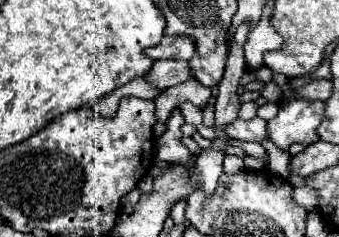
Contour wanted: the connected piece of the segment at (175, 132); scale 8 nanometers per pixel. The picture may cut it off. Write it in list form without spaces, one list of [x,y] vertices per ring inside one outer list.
[[[175,109],[167,121],[167,129],[161,137],[155,137],[155,161],[169,161],[169,163],[181,163],[189,165],[193,163],[193,155],[189,149],[181,143],[181,125],[185,123],[179,109]]]

